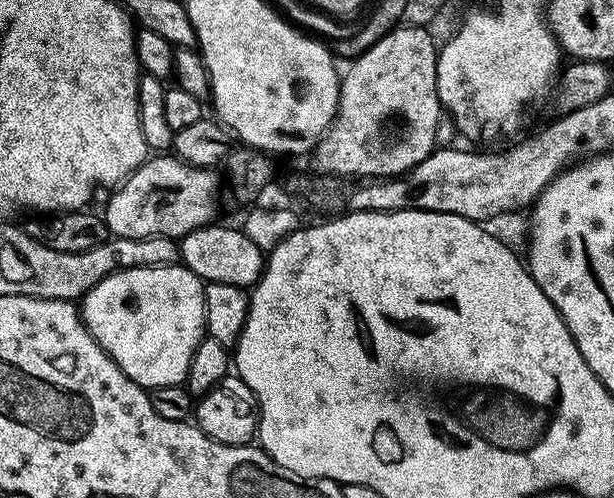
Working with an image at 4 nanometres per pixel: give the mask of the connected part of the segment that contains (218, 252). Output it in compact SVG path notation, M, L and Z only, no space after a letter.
M209 224L199 226L194 232L185 234L179 239L180 246L179 261L190 272L194 272L205 284L217 282L227 286L239 286L241 288L251 288L264 272L266 261L265 251L254 244L244 235L243 229L231 230L228 226L216 226Z

